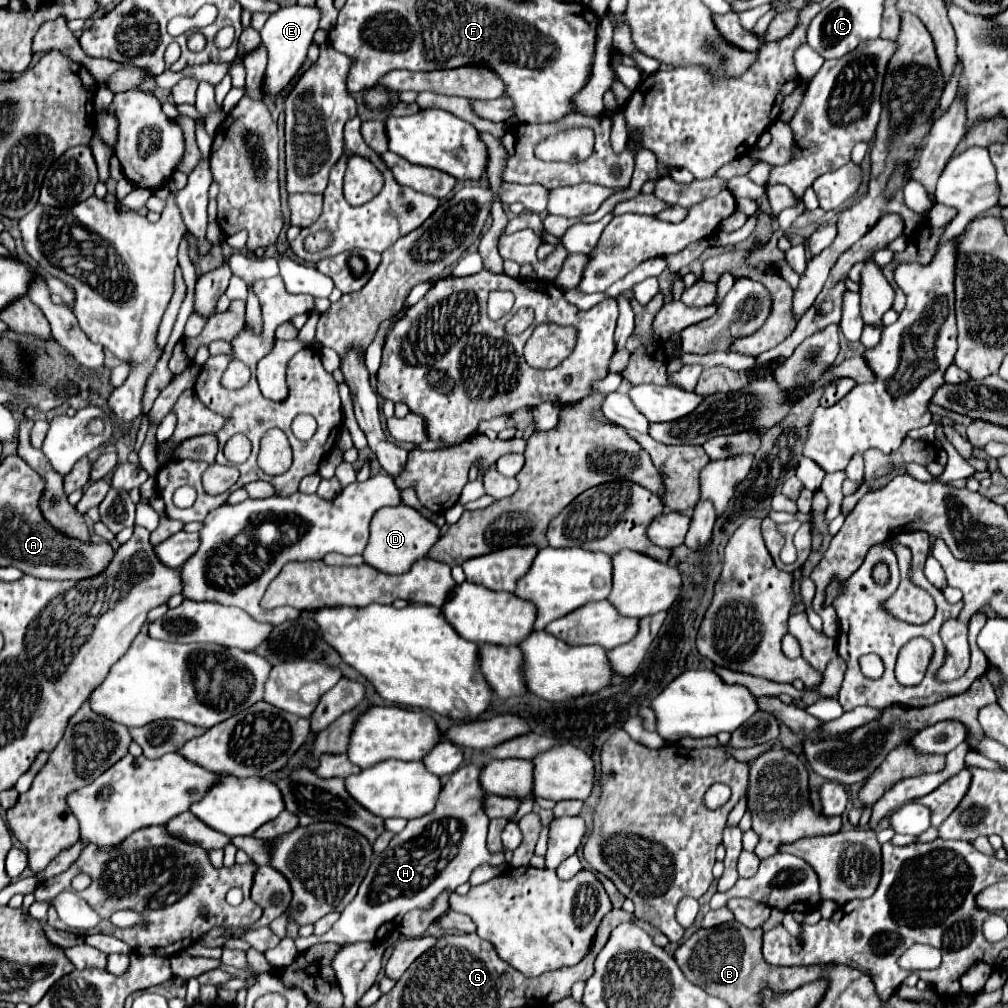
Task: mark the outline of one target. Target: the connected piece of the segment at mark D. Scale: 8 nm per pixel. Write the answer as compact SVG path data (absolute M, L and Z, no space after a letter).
M403 503L395 507L383 507L371 519L371 537L363 553L363 559L367 565L375 567L377 571L401 575L407 573L415 561L427 557L429 549L437 543L439 537L441 537L439 527L431 523L427 517L423 517L419 511L415 511L413 507L407 507Z

